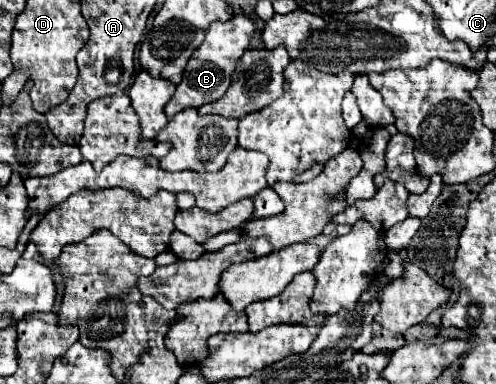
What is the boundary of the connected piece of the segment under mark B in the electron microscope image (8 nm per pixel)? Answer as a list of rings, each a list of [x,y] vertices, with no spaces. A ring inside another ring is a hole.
[[[235,16],[227,22],[213,22],[205,34],[203,44],[193,52],[193,56],[185,68],[185,76],[183,76],[181,84],[175,88],[173,98],[165,106],[167,118],[173,118],[177,112],[181,112],[185,108],[199,108],[203,104],[211,104],[211,102],[219,100],[227,92],[227,88],[231,84],[231,74],[233,74],[235,62],[241,58],[241,54],[249,46],[249,40],[253,34],[255,34],[253,20],[249,20],[245,16]]]

